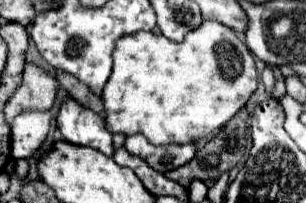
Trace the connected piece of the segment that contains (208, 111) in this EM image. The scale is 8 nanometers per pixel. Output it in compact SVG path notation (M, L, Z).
M203 22L199 28L195 28L193 32L189 32L185 36L185 40L181 44L169 42L165 36L155 36L153 32L137 32L137 34L129 34L121 40L117 40L117 50L113 52L113 72L109 82L105 84L105 90L101 94L103 98L103 106L105 106L105 128L111 134L123 134L123 136L131 136L131 134L143 134L149 142L153 142L155 146L167 146L167 144L189 144L189 142L201 142L203 138L215 134L217 130L221 130L221 126L233 118L233 114L237 114L249 100L249 96L255 92L257 88L257 70L255 70L255 60L253 54L249 52L249 48L235 36L233 30L229 30L227 26L219 24L219 22Z

